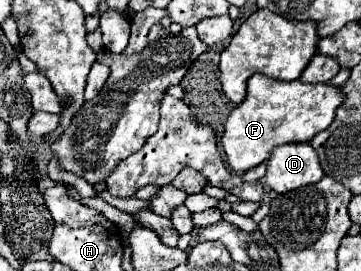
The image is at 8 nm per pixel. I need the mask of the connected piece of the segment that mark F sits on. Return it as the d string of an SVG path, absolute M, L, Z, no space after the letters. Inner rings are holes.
M264 74L250 76L246 98L234 106L224 126L222 148L226 152L226 162L234 172L244 174L262 164L278 144L310 142L318 132L332 124L334 112L340 104L342 92L332 84L304 84L300 80L280 82L270 80Z

